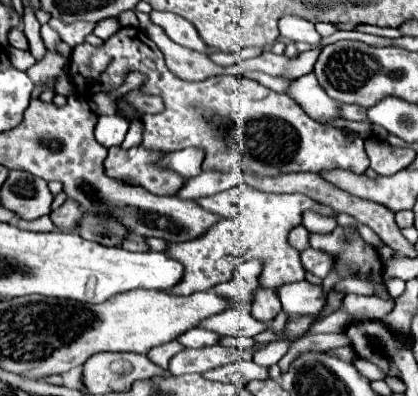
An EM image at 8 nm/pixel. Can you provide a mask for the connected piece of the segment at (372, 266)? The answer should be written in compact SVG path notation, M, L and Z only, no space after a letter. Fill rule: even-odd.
M336 225L336 229L326 235L310 233L310 247L332 255L336 269L350 269L348 277L370 281L374 285L376 297L386 301L392 299L382 281L382 259L376 247L366 243L356 229Z

